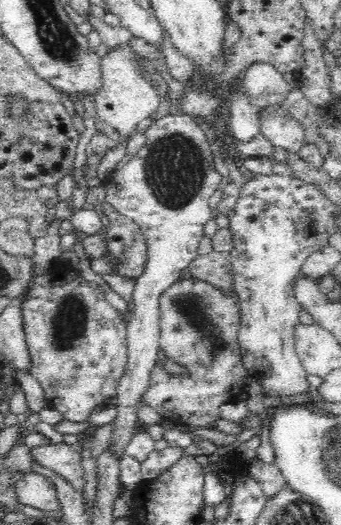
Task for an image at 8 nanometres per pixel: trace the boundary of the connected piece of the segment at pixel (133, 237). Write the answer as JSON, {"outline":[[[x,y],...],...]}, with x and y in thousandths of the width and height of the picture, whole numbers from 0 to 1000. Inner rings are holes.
{"outline":[[[302,387],[302,402],[320,434],[308,442],[299,465],[308,465],[302,493],[331,503],[337,526],[361,526],[378,533],[408,530],[425,516],[434,499],[434,465],[411,430],[355,411],[355,408],[317,398]]]}

